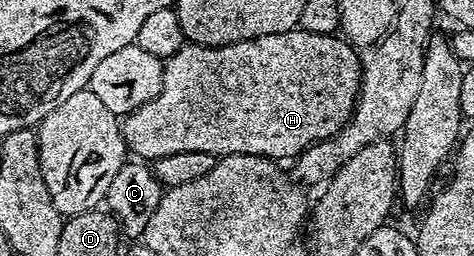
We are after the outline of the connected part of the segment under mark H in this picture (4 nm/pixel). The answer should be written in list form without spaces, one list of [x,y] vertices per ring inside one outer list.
[[[300,27],[291,31],[283,31],[279,35],[263,35],[255,39],[247,39],[219,47],[187,43],[164,62],[163,87],[155,95],[155,99],[143,103],[143,107],[139,107],[121,121],[121,134],[125,137],[126,150],[137,159],[156,159],[175,155],[179,151],[207,151],[218,159],[230,157],[236,153],[270,159],[296,158],[297,154],[303,152],[308,145],[313,145],[316,141],[326,141],[327,138],[336,135],[349,122],[353,108],[357,106],[357,93],[361,89],[363,61],[362,58],[357,58],[357,53],[358,50],[350,45],[344,36],[331,33],[312,33]]]

